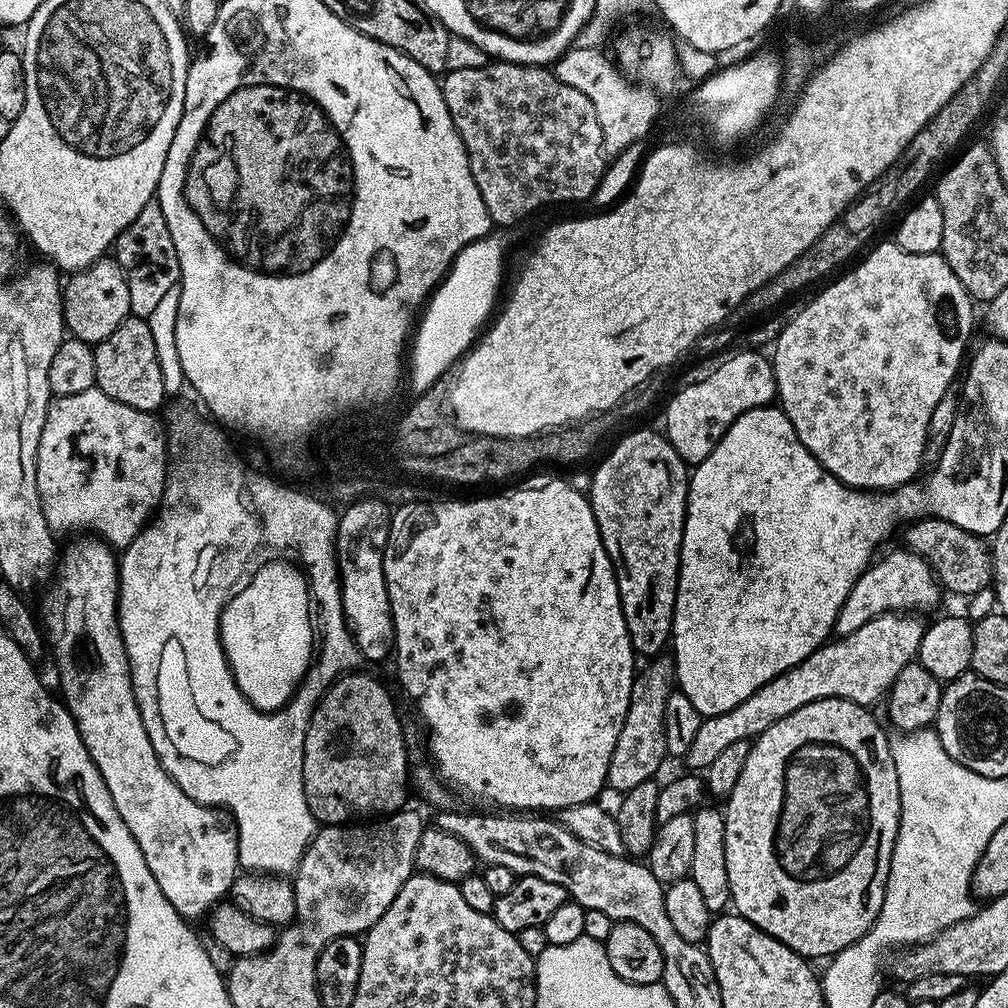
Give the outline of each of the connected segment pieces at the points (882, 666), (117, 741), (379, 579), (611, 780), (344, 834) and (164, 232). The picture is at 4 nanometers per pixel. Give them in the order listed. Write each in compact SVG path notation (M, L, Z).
M887 612L884 616L874 618L866 622L866 626L856 628L854 634L825 643L802 663L776 676L769 684L763 684L753 696L746 698L746 702L734 706L734 710L704 718L686 755L689 766L707 769L726 746L755 737L761 729L770 727L815 700L841 696L856 704L872 706L876 696L883 697L891 689L896 676L907 664L913 663L919 653L925 625L920 624L916 616L919 615Z
M80 540L68 553L59 561L60 564L60 596L56 596L52 600L52 604L48 604L44 608L44 620L42 616L42 628L46 633L46 640L52 643L52 652L60 659L60 688L64 691L62 695L63 703L66 705L68 712L74 718L74 722L78 726L81 738L84 739L84 744L92 753L92 760L98 766L98 770L102 774L102 778L106 782L106 786L110 790L110 794L114 798L116 805L122 813L128 828L132 829L137 842L140 844L145 858L148 859L148 865L156 875L156 880L162 886L168 900L172 901L175 908L180 909L180 915L185 918L193 918L192 916L200 916L206 910L213 907L214 902L221 899L220 892L227 893L230 888L230 878L235 877L238 872L237 851L232 846L232 836L229 832L224 832L224 824L216 824L216 816L200 816L200 808L192 808L192 798L184 800L184 792L175 781L172 780L172 775L165 772L164 767L158 763L154 749L148 742L148 731L140 721L138 702L133 699L131 671L126 667L126 657L124 655L124 639L118 634L118 621L116 619L116 598L119 591L119 573L118 573L118 556L111 547L108 547L102 542L92 540Z
M365 499L350 504L339 513L336 526L336 558L340 568L340 596L344 618L354 630L356 645L365 661L377 656L384 660L388 648L393 647L392 607L388 601L388 587L384 581L384 548L392 530L390 508L382 499Z
M665 658L653 661L645 674L639 673L632 681L630 702L622 730L619 732L612 765L608 767L607 787L613 792L625 793L634 790L646 780L653 779L656 770L667 757L665 738L665 708L674 691L674 664Z
M403 808L391 813L391 816L355 824L325 825L305 848L292 880L295 916L292 922L277 933L277 941L273 944L277 950L288 948L300 936L325 945L343 934L366 932L386 912L398 890L414 874L417 846L426 827L416 811Z
M152 199L142 208L138 217L119 236L114 245L114 258L123 270L130 290L130 314L147 319L158 306L159 300L167 291L179 285L180 263L169 226L162 215L159 201Z

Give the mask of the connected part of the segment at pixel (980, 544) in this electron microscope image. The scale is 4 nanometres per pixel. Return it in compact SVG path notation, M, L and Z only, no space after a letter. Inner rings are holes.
M925 518L915 521L903 529L907 551L921 556L932 568L941 589L956 596L972 596L994 580L992 571L992 549L981 537L954 526L949 520Z

